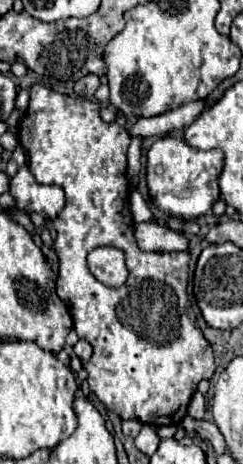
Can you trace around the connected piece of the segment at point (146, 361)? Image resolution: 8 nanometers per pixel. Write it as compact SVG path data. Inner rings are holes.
M34 85L30 89L30 105L18 125L18 133L28 153L28 169L34 179L44 185L56 183L66 193L66 207L54 219L54 229L58 233L54 249L60 257L56 293L70 307L78 337L94 347L94 355L84 365L90 389L120 419L138 419L150 425L178 423L188 411L198 381L212 377L216 365L210 343L206 343L198 329L186 295L188 253L144 253L134 243L134 219L128 203L128 181L124 177L130 135L118 123L102 121L96 101L68 97L44 85ZM96 247L118 247L126 253L128 279L122 287L106 287L88 271L86 255Z

